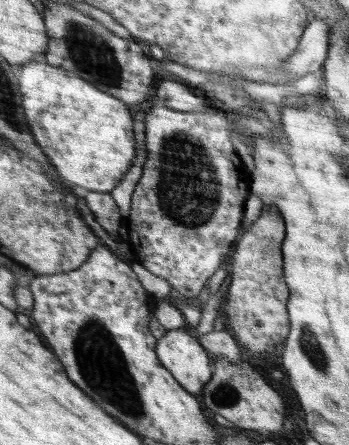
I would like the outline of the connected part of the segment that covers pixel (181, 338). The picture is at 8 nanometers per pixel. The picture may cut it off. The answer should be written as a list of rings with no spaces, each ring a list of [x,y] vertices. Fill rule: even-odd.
[[[180,329],[169,330],[157,340],[155,346],[159,361],[167,367],[184,390],[201,395],[201,390],[211,380],[210,356],[190,333]]]

